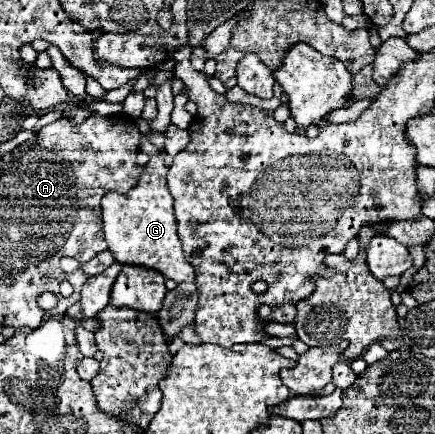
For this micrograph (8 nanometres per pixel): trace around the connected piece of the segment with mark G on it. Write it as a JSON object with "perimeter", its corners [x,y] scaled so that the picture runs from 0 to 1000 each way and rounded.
{"perimeter":[[[359,357],[331,385],[317,426],[299,440],[299,449],[276,449],[257,440],[234,459],[239,551],[262,597],[280,611],[345,615],[368,624],[382,643],[400,643],[405,652],[446,647],[446,620],[423,597],[418,565],[405,541],[405,500],[400,500],[395,454],[382,426],[382,399],[386,385]]]}

